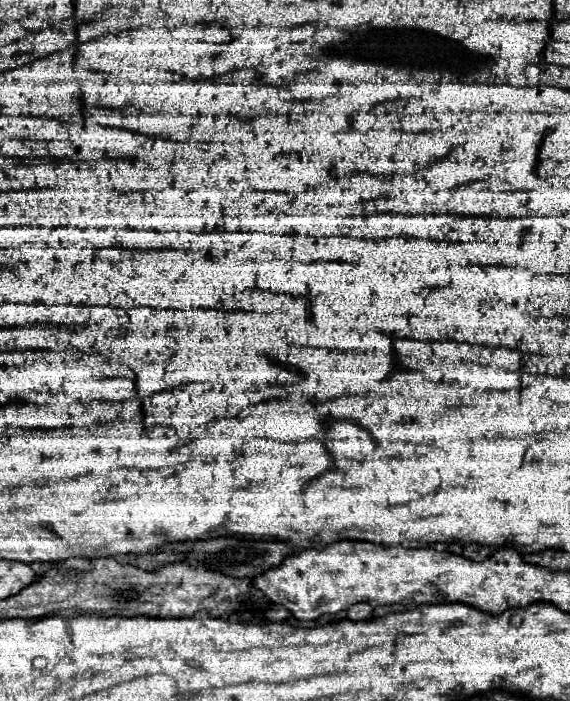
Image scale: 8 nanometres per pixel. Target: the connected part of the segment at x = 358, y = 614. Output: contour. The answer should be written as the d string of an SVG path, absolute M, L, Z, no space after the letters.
M355 603L353 607L347 609L347 617L353 621L365 621L365 619L369 619L371 611L373 611L373 607L369 603Z

